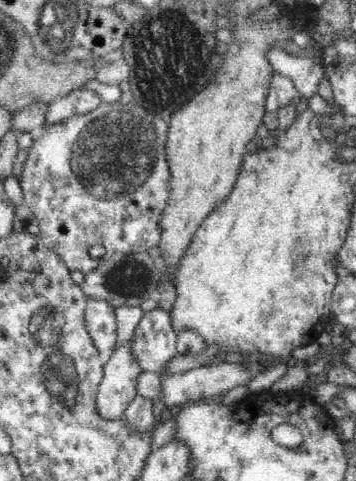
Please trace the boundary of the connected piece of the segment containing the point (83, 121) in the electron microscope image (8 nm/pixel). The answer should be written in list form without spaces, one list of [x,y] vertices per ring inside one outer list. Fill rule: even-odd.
[[[103,101],[95,110],[87,114],[75,115],[61,122],[49,125],[39,139],[33,142],[33,146],[27,150],[28,157],[26,158],[20,176],[20,187],[24,195],[23,202],[31,209],[34,216],[37,217],[38,227],[40,228],[38,235],[41,237],[41,241],[45,243],[47,248],[57,253],[57,256],[65,262],[65,265],[67,265],[71,271],[79,270],[87,275],[91,270],[95,270],[95,268],[101,266],[102,262],[113,258],[115,253],[142,253],[143,251],[155,248],[155,246],[161,242],[161,229],[158,227],[161,218],[163,218],[165,206],[169,206],[171,173],[169,173],[167,157],[165,157],[169,125],[167,125],[165,120],[163,120],[163,124],[155,124],[155,122],[159,122],[159,120],[161,120],[161,116],[147,112],[145,108],[141,108],[141,106],[135,104],[133,101],[126,105],[122,105],[119,101],[110,103]],[[95,244],[102,244],[105,247],[105,255],[101,258],[93,259],[89,255],[89,250],[91,250],[91,247],[95,246]]]

